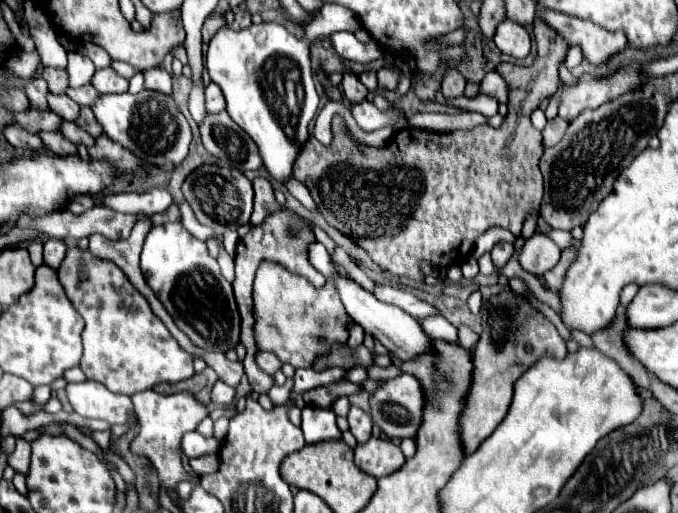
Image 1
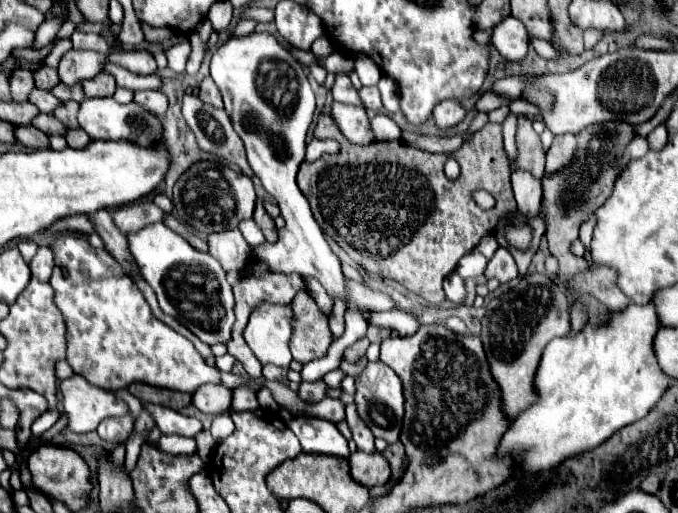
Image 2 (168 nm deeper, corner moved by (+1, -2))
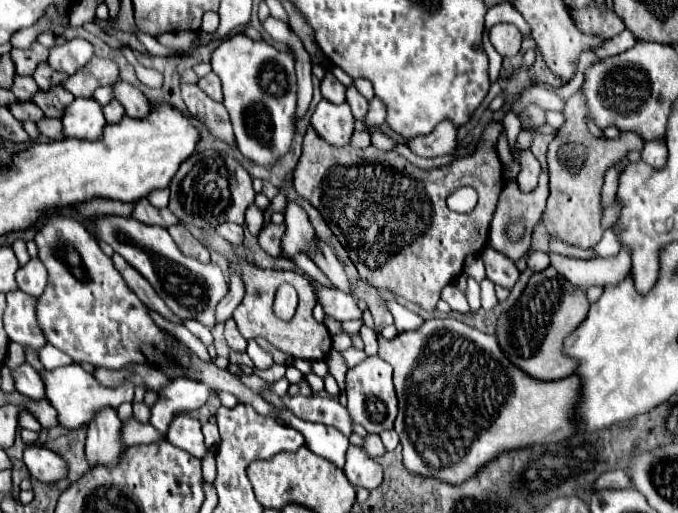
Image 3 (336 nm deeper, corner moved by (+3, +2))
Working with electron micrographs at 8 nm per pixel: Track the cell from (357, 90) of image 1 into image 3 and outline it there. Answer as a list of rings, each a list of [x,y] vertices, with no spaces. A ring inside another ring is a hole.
[[[326,71],[326,75],[324,75],[320,91],[322,91],[322,97],[330,103],[344,103],[346,101],[346,95],[344,95],[346,87],[330,71]]]

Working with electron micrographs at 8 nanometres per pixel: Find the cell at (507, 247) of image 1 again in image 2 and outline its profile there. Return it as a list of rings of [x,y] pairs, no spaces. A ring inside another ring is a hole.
[[[498,247],[494,257],[488,261],[488,267],[486,267],[484,275],[488,279],[494,277],[500,283],[508,283],[514,277],[518,277],[518,269],[516,269],[516,263],[514,263],[514,257],[510,255],[510,251],[504,249],[504,247]]]

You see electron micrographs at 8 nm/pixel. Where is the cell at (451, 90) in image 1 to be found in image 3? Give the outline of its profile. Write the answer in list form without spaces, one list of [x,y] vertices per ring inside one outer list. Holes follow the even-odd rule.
[[[442,121],[430,135],[418,135],[418,137],[406,139],[404,145],[420,157],[448,155],[456,149],[456,131],[458,129],[450,121]]]

